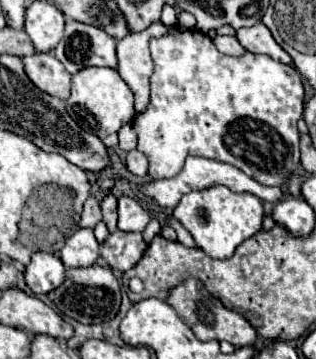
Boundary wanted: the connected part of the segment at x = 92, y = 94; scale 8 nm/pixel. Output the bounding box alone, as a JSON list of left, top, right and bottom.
[67,67,135,139]

